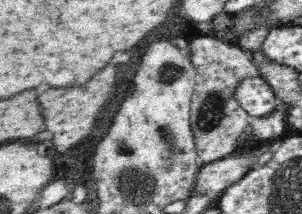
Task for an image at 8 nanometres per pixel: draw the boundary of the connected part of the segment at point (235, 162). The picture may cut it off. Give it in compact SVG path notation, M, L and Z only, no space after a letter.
M285 138L273 139L270 145L263 144L249 153L244 150L240 155L230 155L209 163L200 172L197 187L195 187L196 193L218 196L224 189L237 183L251 171L258 171L268 165L273 153L281 149L284 141Z

